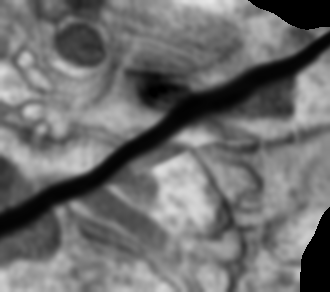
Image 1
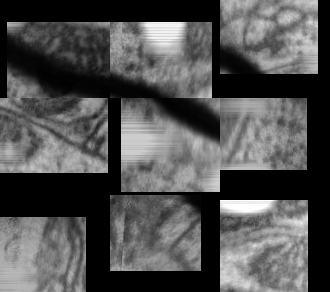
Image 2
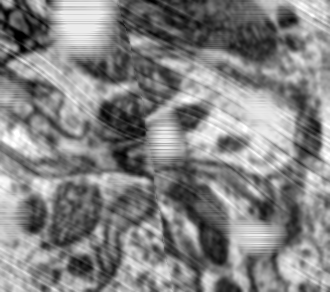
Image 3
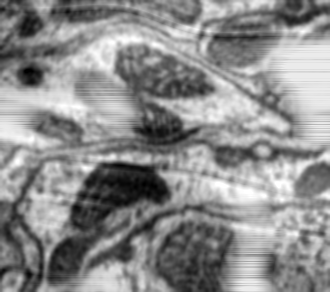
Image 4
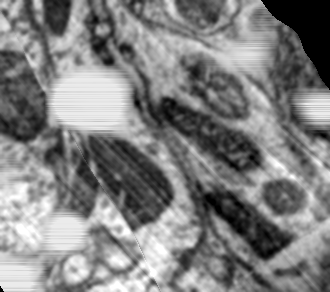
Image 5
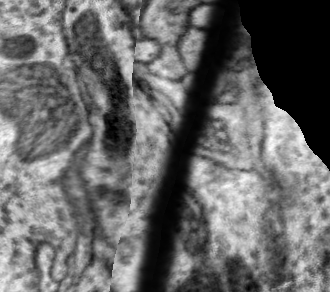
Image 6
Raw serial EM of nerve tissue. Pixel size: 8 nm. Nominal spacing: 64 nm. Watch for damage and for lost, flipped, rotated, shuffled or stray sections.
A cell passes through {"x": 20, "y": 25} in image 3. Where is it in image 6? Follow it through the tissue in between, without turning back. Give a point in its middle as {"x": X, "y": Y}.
{"x": 190, "y": 43}

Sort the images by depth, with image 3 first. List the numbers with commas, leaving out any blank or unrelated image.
3, 2, 4, 5, 1, 6

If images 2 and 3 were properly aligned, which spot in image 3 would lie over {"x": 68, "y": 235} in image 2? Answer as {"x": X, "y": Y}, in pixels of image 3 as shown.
{"x": 270, "y": 277}

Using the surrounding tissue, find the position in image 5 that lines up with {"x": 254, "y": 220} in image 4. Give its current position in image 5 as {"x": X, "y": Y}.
{"x": 44, "y": 69}

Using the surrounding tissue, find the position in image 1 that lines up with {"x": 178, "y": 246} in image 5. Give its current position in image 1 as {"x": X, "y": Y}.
{"x": 200, "y": 185}

